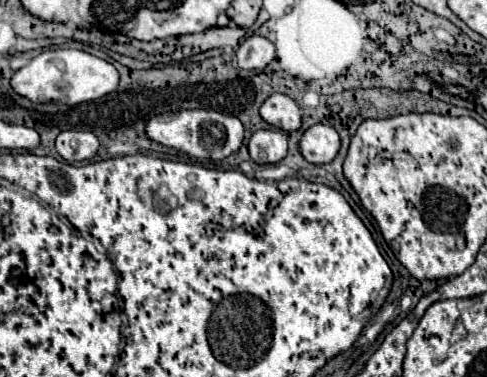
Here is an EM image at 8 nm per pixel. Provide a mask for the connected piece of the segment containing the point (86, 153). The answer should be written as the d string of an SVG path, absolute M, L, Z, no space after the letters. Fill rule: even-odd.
M63 131L59 133L55 147L65 161L75 163L91 159L99 149L99 141L91 131Z

